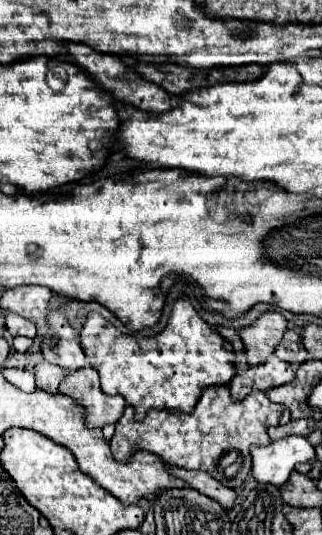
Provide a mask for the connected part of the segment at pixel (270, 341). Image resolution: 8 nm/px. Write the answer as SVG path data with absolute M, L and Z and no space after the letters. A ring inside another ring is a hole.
M265 313L257 319L255 325L241 331L249 365L261 365L275 353L281 337L285 335L283 327L287 331L287 325L287 319L283 325L281 313Z

